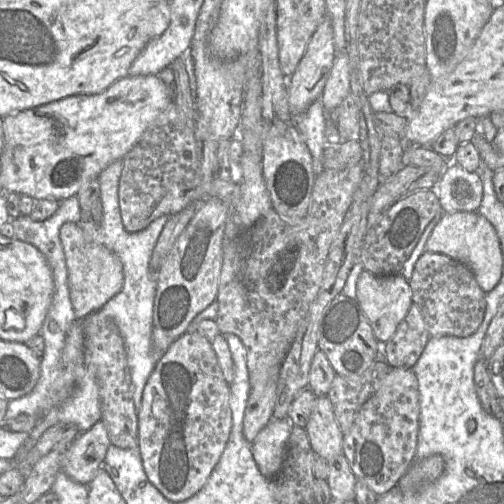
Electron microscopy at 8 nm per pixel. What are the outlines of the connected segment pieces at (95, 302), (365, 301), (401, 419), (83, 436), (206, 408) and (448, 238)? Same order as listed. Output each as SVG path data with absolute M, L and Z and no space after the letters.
M64 223L60 228L60 240L68 269L68 288L73 312L75 319L83 322L121 291L124 284L122 262L103 244L85 236L77 223Z
M367 270L362 272L357 283L357 301L380 344L392 338L413 304L409 281L401 274L376 276Z
M392 367L377 391L361 408L352 429L344 435L343 454L357 481L363 481L378 496L383 496L397 487L401 478L417 460L419 418L419 386L413 369Z
M99 420L89 430L80 433L64 454L63 472L73 481L89 485L102 467L110 445L107 430Z
M187 332L162 355L142 393L138 419L138 448L149 481L171 502L195 496L207 483L218 464L232 429L230 384L219 365L212 343L196 332Z
M478 212L444 214L428 238L426 251L444 254L467 265L486 293L495 288L502 278L503 254L499 238L493 225Z

